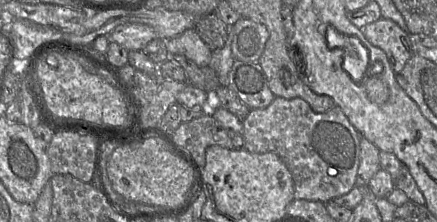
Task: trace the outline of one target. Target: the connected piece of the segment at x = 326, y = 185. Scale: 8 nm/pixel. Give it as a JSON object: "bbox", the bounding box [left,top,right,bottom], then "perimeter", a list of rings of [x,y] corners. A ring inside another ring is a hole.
{"bbox":[243,96,360,204],"perimeter":[[[276,96],[267,107],[249,111],[243,119],[243,138],[247,151],[273,152],[281,158],[292,175],[294,199],[325,204],[347,194],[356,184],[360,138],[337,105],[325,113],[315,113],[302,98]]]}

